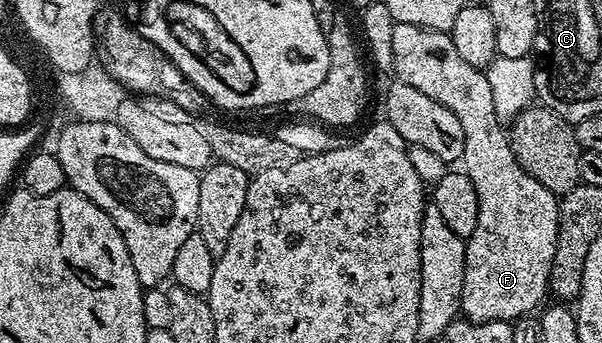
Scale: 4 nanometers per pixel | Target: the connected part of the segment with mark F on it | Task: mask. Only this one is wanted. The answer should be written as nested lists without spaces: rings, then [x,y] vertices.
[[[397,22],[390,61],[399,81],[410,84],[410,88],[418,88],[418,92],[426,92],[426,96],[438,100],[438,104],[446,104],[446,108],[450,108],[450,112],[454,112],[454,116],[458,116],[458,121],[462,123],[462,170],[474,184],[474,192],[478,192],[478,228],[474,228],[474,232],[466,239],[466,272],[460,306],[463,317],[469,322],[512,322],[531,315],[532,309],[545,301],[544,294],[546,298],[549,293],[548,277],[554,264],[560,223],[557,195],[542,188],[542,184],[538,184],[538,180],[534,180],[534,176],[530,176],[522,164],[518,164],[509,135],[495,114],[493,93],[490,92],[485,71],[466,64],[466,60],[458,56],[451,33]]]

